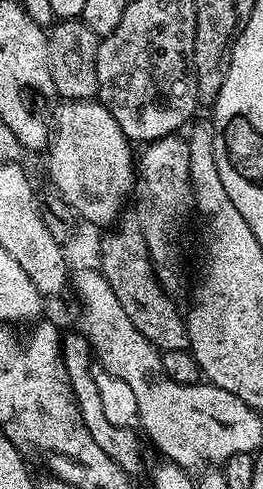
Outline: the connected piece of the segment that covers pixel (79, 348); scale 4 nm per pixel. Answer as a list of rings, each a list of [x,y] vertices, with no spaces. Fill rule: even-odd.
[[[66,334],[62,338],[61,356],[63,365],[67,369],[73,396],[79,405],[79,413],[83,417],[83,425],[87,425],[87,433],[91,433],[91,441],[95,441],[95,445],[99,445],[99,449],[103,449],[103,453],[107,453],[107,457],[111,457],[111,461],[115,461],[115,465],[122,467],[126,473],[134,473],[133,471],[139,470],[145,463],[144,457],[141,456],[142,436],[133,427],[111,425],[111,421],[107,421],[107,416],[103,413],[103,404],[99,402],[99,389],[93,380],[94,372],[89,371],[90,348],[87,346],[84,334],[76,334]]]

